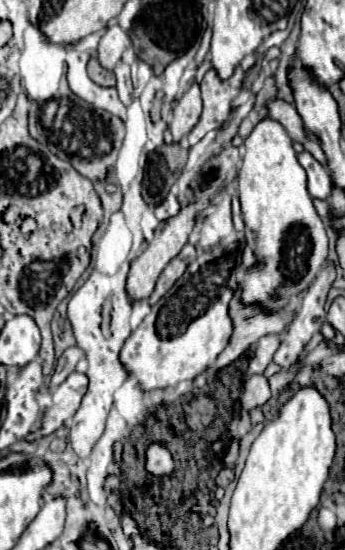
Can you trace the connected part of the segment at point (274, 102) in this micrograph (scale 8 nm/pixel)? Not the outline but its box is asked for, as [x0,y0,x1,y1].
[267,99,327,169]

